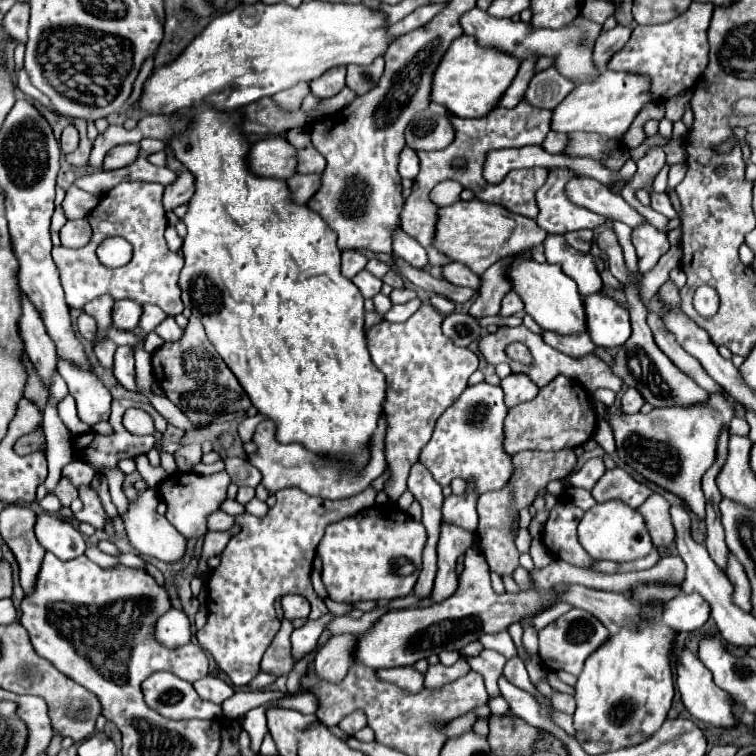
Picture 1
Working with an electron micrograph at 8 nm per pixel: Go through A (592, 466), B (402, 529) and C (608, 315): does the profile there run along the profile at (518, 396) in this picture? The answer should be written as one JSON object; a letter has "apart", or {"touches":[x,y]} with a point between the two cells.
{"A":"apart","B":"apart","C":"apart"}

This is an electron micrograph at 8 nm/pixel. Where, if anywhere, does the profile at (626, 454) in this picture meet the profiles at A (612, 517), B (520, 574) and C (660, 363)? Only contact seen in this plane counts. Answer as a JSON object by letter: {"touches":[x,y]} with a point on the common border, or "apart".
{"A":"apart","B":"apart","C":{"touches":[684,406]}}

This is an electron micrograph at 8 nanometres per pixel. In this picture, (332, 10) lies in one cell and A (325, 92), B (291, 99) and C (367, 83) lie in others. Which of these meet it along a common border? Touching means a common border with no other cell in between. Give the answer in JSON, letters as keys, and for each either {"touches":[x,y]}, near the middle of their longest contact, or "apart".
{"A":{"touches":[326,71]},"B":{"touches":[290,87]},"C":{"touches":[364,65]}}

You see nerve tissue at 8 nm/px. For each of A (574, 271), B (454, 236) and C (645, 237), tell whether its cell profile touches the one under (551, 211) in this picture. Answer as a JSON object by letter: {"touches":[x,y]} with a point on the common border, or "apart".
{"A":{"touches":[556,233]},"B":{"touches":[541,226]},"C":"apart"}

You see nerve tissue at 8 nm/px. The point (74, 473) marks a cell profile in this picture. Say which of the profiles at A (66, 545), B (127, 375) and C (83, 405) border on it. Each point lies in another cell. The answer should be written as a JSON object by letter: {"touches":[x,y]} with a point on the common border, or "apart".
{"A":"apart","B":"apart","C":"apart"}

